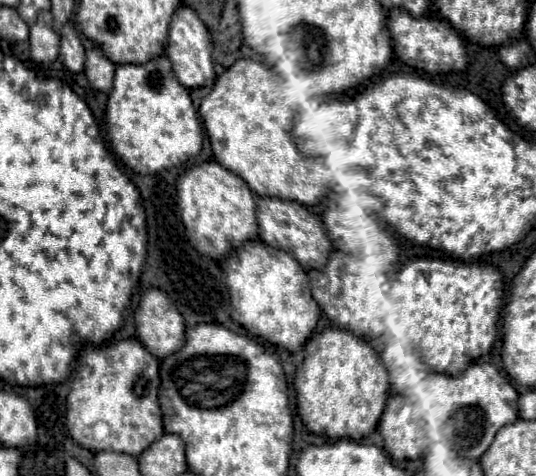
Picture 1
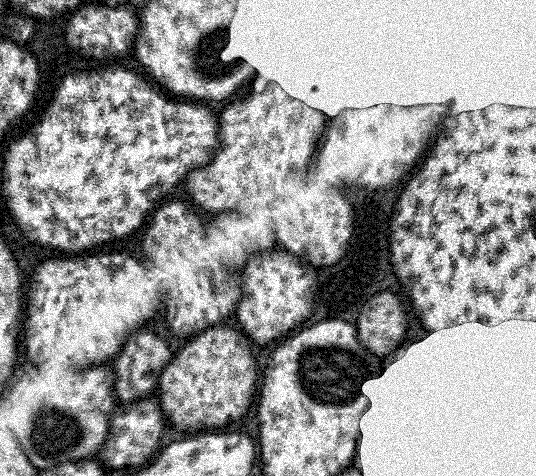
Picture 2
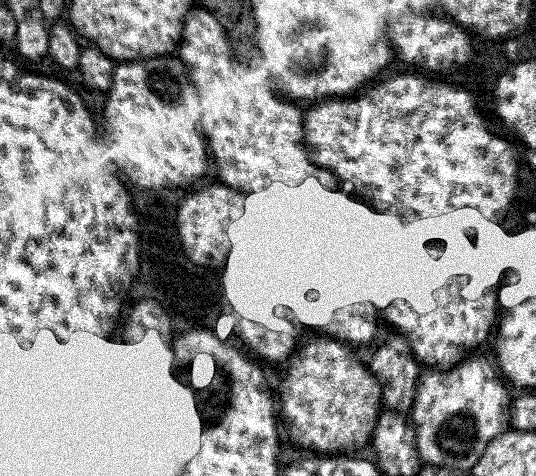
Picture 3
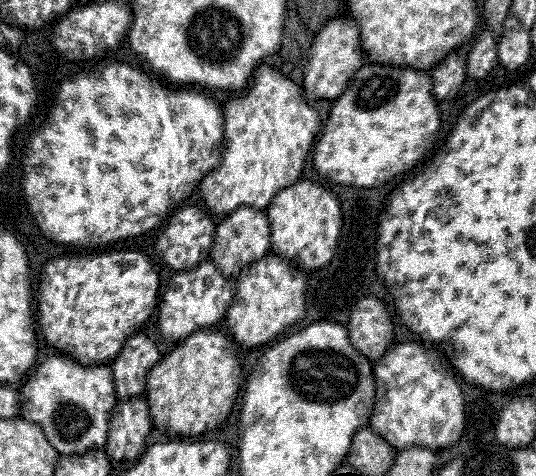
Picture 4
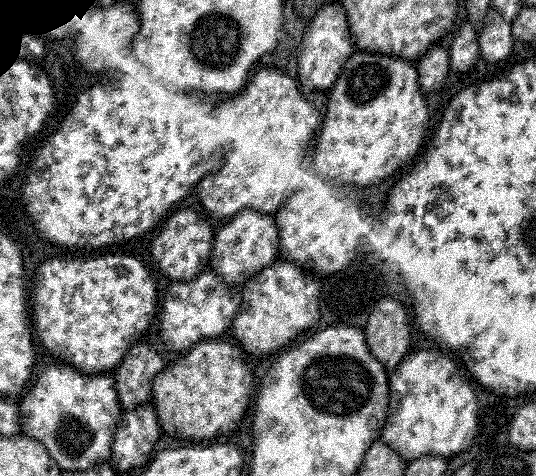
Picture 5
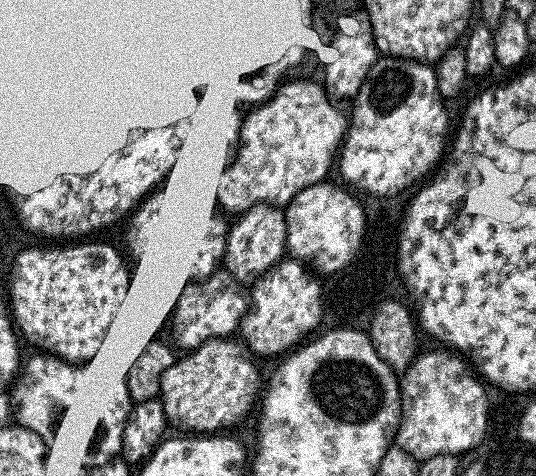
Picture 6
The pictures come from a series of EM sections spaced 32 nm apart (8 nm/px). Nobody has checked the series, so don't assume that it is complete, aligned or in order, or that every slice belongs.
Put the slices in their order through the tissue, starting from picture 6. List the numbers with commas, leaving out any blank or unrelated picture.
6, 5, 4, 3, 2, 1

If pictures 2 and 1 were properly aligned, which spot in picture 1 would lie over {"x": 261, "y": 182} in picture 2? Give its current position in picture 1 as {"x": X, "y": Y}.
{"x": 250, "y": 158}

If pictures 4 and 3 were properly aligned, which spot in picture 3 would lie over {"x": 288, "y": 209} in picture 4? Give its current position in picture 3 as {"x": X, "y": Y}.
{"x": 236, "y": 212}

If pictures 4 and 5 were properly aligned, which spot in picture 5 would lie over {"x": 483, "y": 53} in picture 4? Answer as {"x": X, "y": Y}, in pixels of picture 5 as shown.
{"x": 465, "y": 47}

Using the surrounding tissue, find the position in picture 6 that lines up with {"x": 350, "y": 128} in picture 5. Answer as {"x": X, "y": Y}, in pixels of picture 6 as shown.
{"x": 373, "y": 135}

